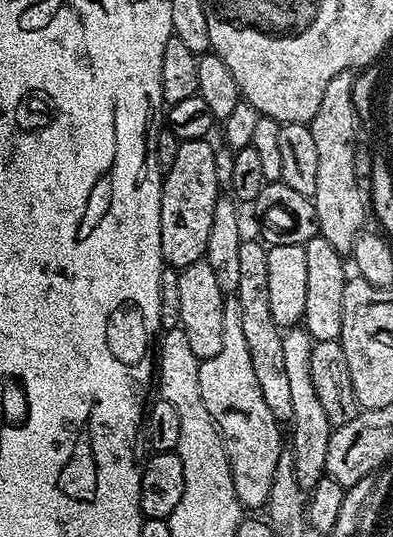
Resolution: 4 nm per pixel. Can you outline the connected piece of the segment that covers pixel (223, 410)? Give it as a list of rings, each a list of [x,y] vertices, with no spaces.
[[[230,296],[223,304],[223,340],[220,352],[211,359],[199,361],[200,400],[208,408],[208,416],[216,423],[230,462],[232,484],[243,507],[265,507],[268,491],[272,489],[272,476],[276,472],[276,460],[284,452],[284,430],[272,416],[264,396],[260,396],[260,383],[256,381],[248,344],[244,340],[244,328],[240,328],[240,312],[237,297]]]

